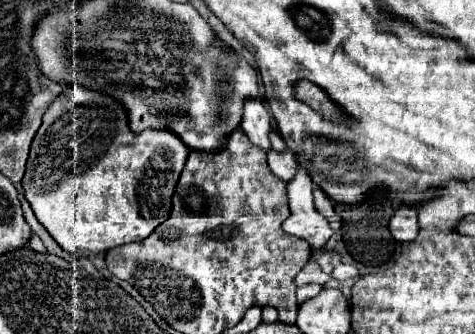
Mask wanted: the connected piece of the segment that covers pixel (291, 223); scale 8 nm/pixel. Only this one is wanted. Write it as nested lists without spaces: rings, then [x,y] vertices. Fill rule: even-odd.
[[[301,164],[297,166],[293,180],[287,182],[287,196],[291,216],[283,222],[283,230],[307,240],[311,248],[323,248],[333,236],[333,230],[313,204],[313,182]]]

